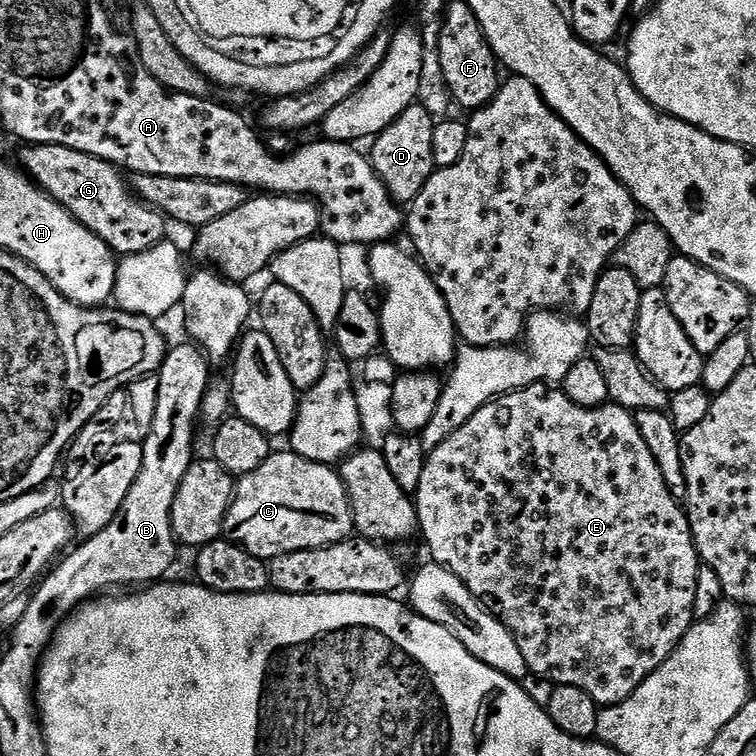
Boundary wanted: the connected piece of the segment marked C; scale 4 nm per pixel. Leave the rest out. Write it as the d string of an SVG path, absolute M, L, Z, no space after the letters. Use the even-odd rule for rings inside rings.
M291 450L273 451L254 474L239 477L234 488L232 505L224 519L223 535L231 544L244 548L265 562L278 558L278 554L290 554L315 548L329 548L353 535L352 511L346 494L346 486L340 481L340 473L333 465L310 462Z

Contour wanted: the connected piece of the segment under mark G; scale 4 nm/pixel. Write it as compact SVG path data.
M30 144L21 149L19 167L50 198L54 198L54 202L61 204L74 219L82 222L86 230L102 238L102 242L106 242L117 257L142 254L165 239L166 218L132 191L125 173L115 164L82 154L82 150L70 150L70 146Z

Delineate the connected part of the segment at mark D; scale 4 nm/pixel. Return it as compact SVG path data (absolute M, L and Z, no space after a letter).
M419 102L403 110L402 114L383 133L371 141L370 159L374 170L392 195L393 200L401 206L411 205L414 198L426 186L436 168L434 162L434 130L437 121Z

